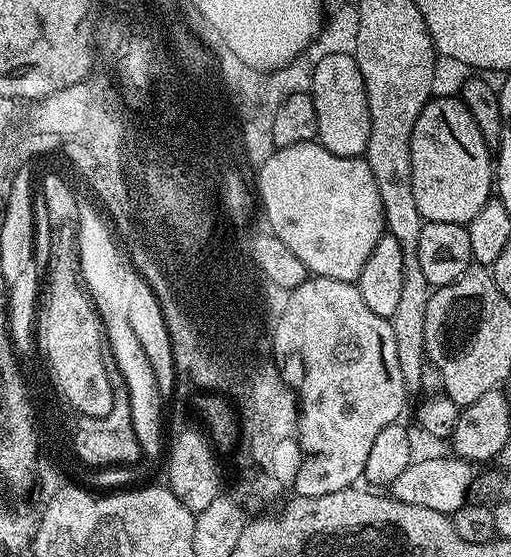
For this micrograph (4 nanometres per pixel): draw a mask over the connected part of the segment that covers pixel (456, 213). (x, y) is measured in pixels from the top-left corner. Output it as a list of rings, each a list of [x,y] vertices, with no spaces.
[[[434,96],[423,108],[423,112],[419,112],[419,120],[415,120],[415,128],[411,132],[411,189],[415,191],[415,204],[425,222],[442,222],[443,224],[465,226],[472,218],[479,216],[479,212],[490,202],[491,195],[495,190],[495,162],[491,157],[491,147],[483,140],[483,132],[479,132],[479,124],[475,124],[471,112],[467,112],[467,108],[461,103],[460,97],[440,98],[440,96]]]

